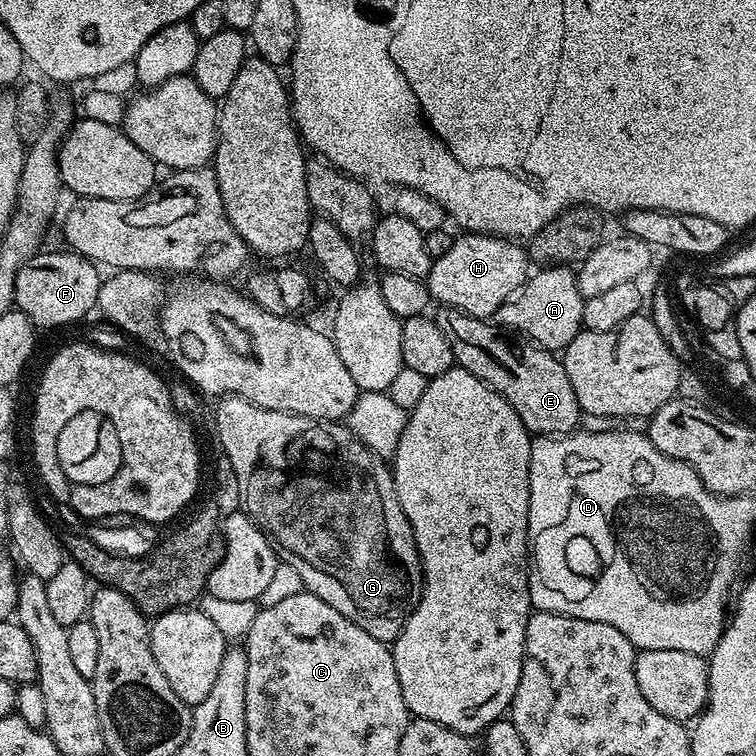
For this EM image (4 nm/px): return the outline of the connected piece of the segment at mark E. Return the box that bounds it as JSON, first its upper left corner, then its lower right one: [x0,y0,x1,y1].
[435,306,582,436]

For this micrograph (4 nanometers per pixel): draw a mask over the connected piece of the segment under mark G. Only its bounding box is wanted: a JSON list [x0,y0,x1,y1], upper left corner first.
[214,396,424,645]

